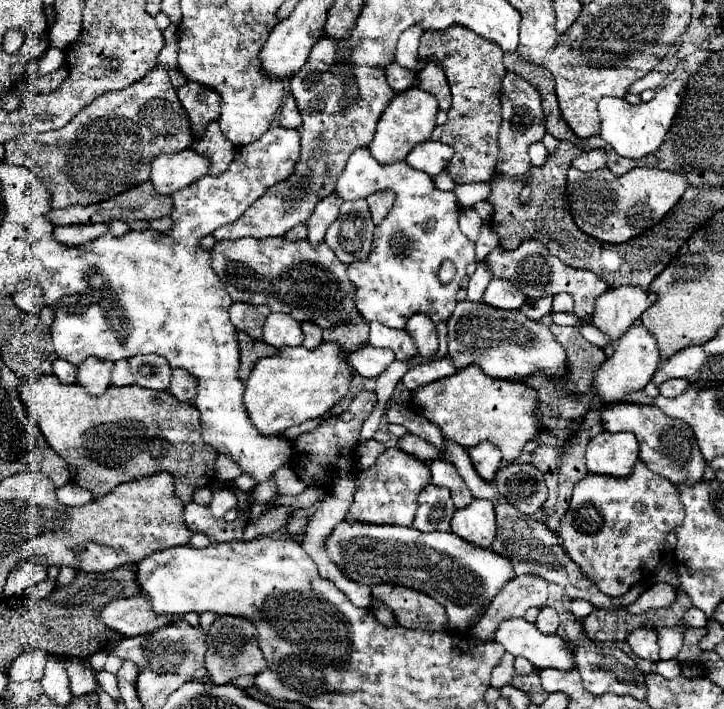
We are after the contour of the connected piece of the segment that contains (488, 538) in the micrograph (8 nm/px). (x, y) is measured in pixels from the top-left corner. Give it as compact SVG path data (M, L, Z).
M473 500L467 508L459 508L451 518L451 532L481 548L491 546L495 530L495 506L491 500Z

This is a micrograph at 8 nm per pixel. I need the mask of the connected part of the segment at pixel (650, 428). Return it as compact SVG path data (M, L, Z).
M629 402L601 408L601 422L609 432L633 432L639 440L639 456L651 472L671 480L673 484L697 484L703 478L705 458L699 452L693 430L685 422L665 416L655 406Z

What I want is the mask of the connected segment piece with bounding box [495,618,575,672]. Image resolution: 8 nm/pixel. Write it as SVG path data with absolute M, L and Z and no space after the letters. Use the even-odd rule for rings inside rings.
M525 618L503 620L495 640L499 640L509 654L525 656L535 668L555 668L563 672L575 668L575 656L567 640L559 634L539 632L537 626Z

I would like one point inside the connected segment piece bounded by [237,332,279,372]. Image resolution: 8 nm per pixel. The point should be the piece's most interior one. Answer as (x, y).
(251, 350)

